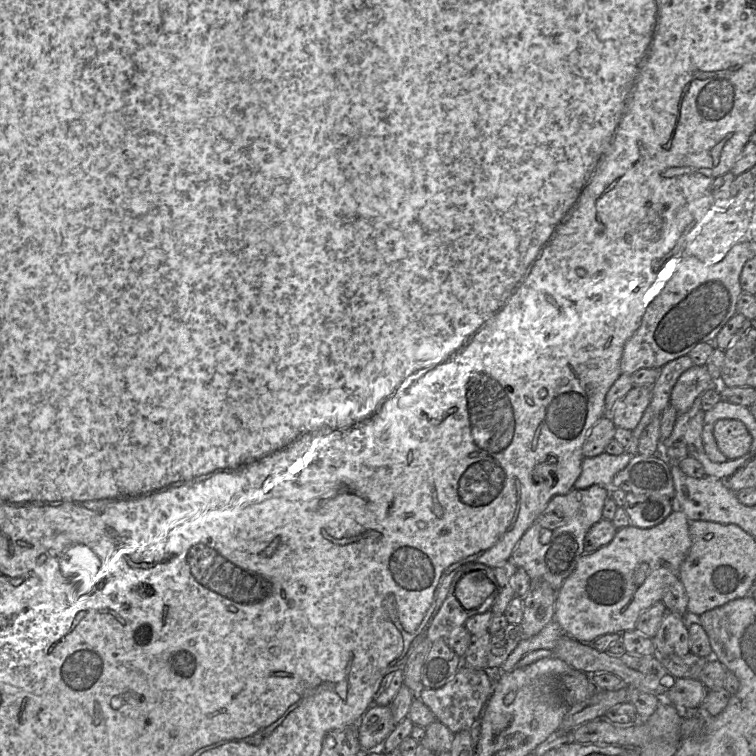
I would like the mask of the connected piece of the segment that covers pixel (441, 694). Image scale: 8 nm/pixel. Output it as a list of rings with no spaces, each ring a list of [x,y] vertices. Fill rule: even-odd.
[[[463,664],[456,674],[442,687],[424,688],[419,692],[419,699],[431,710],[436,719],[453,733],[470,730],[479,722],[483,710],[493,693],[494,682],[485,669],[474,669]]]

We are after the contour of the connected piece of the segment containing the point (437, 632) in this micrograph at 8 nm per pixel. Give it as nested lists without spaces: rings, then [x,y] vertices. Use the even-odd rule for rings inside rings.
[[[460,569],[455,573],[446,599],[425,631],[426,637],[432,643],[440,638],[447,639],[456,628],[464,626],[471,616],[489,611],[496,599],[497,588],[493,580],[489,579],[493,584],[493,591],[484,603],[476,609],[463,608],[455,596],[456,584],[463,575],[465,574]]]

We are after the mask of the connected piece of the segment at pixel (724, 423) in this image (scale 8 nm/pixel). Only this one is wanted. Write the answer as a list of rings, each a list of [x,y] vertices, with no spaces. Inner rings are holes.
[[[719,419],[714,424],[713,436],[718,449],[734,460],[747,454],[752,444],[752,436],[745,424],[738,419]]]

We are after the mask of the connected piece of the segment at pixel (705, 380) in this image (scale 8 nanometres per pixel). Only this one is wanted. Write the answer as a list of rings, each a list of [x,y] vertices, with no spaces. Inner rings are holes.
[[[693,365],[678,377],[670,394],[670,404],[678,414],[685,413],[699,395],[716,388],[717,382],[713,381],[705,365]]]

